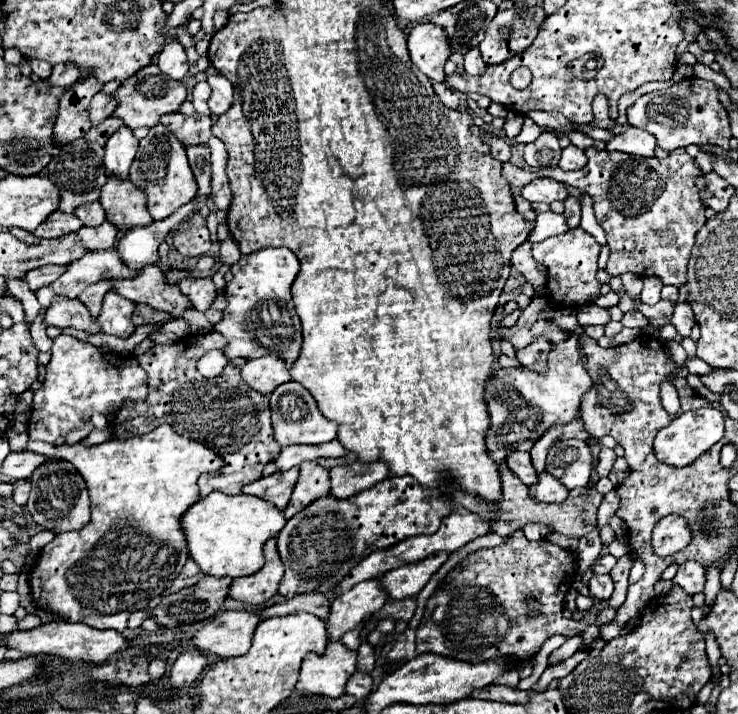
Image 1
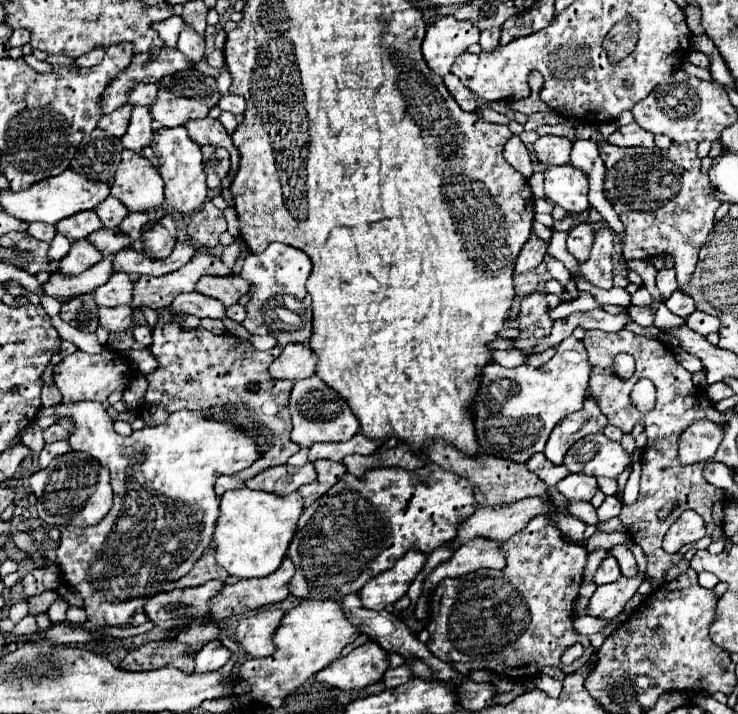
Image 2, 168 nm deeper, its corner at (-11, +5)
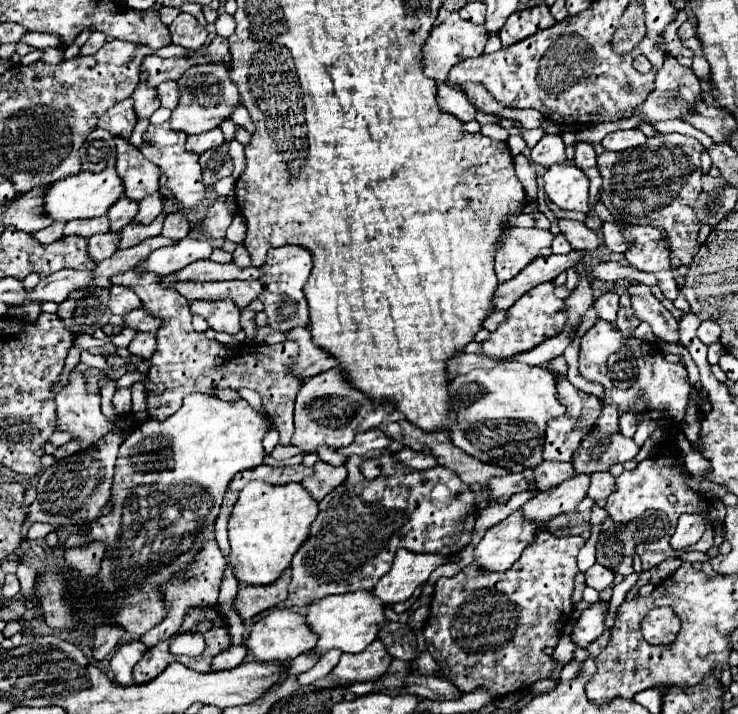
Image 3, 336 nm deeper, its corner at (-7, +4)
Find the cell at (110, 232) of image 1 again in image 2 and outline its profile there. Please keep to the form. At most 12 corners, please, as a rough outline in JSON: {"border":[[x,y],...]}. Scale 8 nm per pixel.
{"border":[[129,213],[119,229],[131,241],[141,235],[147,213]]}

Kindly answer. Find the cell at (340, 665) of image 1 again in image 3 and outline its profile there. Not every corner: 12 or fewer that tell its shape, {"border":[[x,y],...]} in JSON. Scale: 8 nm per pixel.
{"border":[[381,640],[343,654],[331,678],[369,682],[383,676],[391,656]]}

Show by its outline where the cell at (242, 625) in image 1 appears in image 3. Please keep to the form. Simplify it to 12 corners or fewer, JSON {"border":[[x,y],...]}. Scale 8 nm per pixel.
{"border":[[275,608],[253,626],[247,648],[261,662],[291,660],[319,636],[305,616]]}

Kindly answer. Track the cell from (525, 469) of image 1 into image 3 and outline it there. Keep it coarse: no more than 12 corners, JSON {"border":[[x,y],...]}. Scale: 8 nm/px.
{"border":[[543,462],[535,470],[537,488],[551,490],[571,478],[571,462]]}

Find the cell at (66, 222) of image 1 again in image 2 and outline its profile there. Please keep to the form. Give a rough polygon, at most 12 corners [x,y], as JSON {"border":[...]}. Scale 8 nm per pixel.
{"border":[[79,211],[55,225],[69,241],[103,227],[95,211]]}

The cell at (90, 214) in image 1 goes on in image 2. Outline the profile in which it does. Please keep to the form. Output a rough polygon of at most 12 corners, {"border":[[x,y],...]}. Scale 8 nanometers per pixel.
{"border":[[109,195],[95,207],[103,227],[117,227],[127,215],[125,205]]}

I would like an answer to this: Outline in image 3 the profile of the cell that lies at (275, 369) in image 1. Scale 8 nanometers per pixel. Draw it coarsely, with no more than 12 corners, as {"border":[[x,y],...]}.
{"border":[[307,326],[287,334],[299,344],[293,372],[311,378],[339,366],[327,350],[317,346]]}

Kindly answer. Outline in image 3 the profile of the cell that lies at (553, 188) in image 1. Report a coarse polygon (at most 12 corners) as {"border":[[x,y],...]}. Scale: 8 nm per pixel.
{"border":[[575,164],[547,168],[545,194],[563,210],[589,210],[589,178]]}

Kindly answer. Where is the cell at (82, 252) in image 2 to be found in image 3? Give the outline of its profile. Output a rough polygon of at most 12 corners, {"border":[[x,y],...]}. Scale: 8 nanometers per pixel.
{"border":[[107,232],[89,238],[89,254],[101,262],[115,254],[121,236]]}

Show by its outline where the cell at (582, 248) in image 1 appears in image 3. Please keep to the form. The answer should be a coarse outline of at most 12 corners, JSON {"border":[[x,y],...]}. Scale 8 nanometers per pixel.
{"border":[[603,224],[603,242],[611,252],[627,252],[619,224]]}

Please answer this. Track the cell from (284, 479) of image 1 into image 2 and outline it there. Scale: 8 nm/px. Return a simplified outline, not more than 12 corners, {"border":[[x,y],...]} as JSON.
{"border":[[313,463],[285,465],[255,475],[247,487],[289,495],[311,483]]}

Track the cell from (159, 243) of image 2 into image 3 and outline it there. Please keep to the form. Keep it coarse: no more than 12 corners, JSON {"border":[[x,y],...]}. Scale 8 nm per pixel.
{"border":[[181,212],[167,214],[163,236],[181,240],[189,234],[191,222]]}

